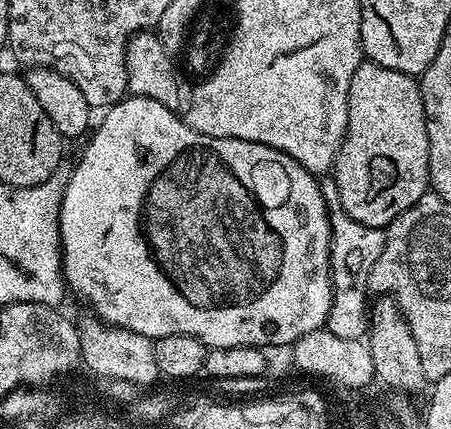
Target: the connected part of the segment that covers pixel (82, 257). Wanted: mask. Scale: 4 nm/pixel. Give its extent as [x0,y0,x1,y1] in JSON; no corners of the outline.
[60,94,332,350]

